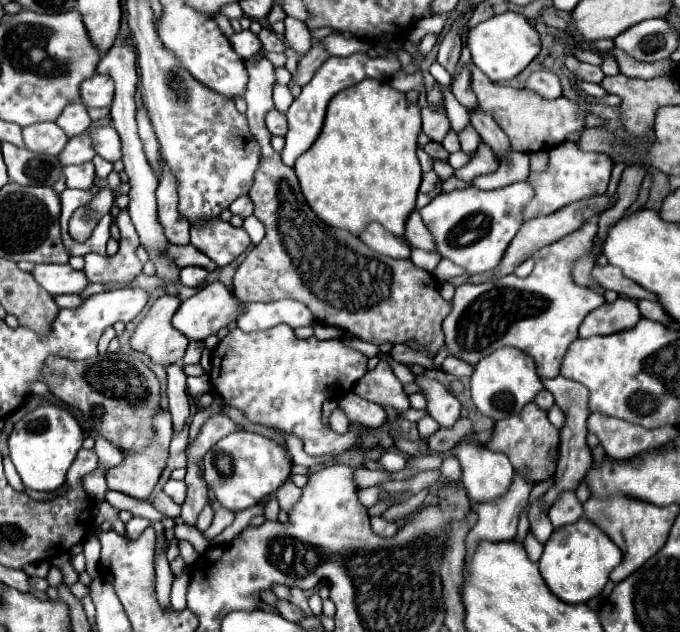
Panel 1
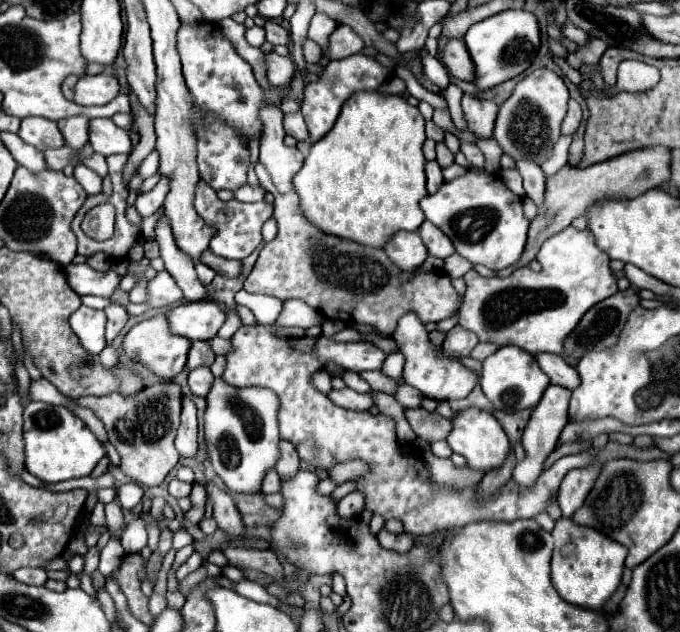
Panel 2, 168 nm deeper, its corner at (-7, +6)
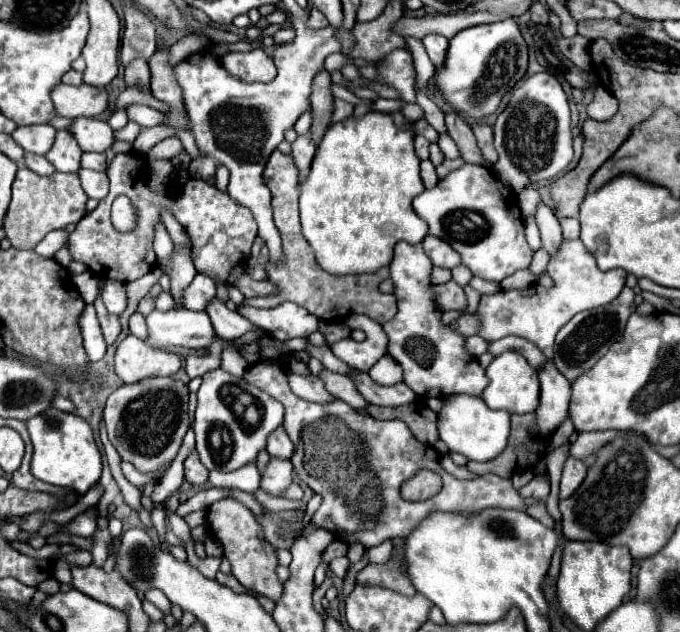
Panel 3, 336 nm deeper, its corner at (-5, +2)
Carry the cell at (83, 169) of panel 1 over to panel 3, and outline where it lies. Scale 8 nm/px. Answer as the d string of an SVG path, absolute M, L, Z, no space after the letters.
M79 170L81 176L81 184L83 190L89 198L95 200L103 200L109 194L109 178L105 172L97 172L97 170Z

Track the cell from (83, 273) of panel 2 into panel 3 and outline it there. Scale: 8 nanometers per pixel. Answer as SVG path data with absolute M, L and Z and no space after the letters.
M105 280L101 296L103 296L103 302L105 302L107 310L115 316L121 316L123 310L127 308L127 294L125 294L125 286L121 282Z

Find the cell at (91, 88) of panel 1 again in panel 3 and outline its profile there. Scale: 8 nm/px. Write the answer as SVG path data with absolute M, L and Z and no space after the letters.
M57 84L51 90L51 100L57 116L79 118L79 116L99 116L107 108L107 92L89 84L69 86Z

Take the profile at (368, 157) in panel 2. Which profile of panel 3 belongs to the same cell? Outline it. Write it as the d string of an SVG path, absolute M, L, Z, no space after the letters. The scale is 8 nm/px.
M367 112L363 118L335 122L317 148L311 174L303 180L299 196L303 236L311 244L317 264L333 276L373 274L389 266L397 242L405 240L409 244L419 244L427 236L427 222L419 218L411 206L411 200L423 190L419 158L413 150L413 132L397 128L391 114Z

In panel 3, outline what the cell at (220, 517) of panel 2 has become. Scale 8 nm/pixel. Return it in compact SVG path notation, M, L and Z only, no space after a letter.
M235 498L213 502L207 508L207 526L213 532L213 536L223 544L223 554L231 562L231 574L241 582L241 586L245 586L249 592L257 592L277 602L283 594L283 582L279 582L275 572L277 554L275 554L275 548L265 540L263 528L255 520L251 510Z

